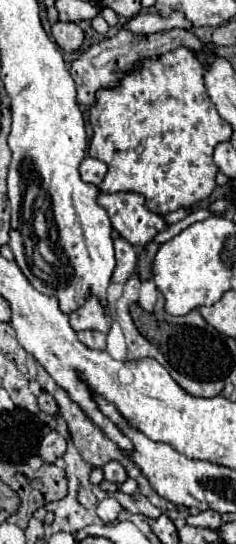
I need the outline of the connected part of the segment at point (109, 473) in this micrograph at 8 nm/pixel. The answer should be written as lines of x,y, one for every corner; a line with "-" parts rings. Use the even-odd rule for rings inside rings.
109,461
109,463
103,467
103,475
105,475
107,481
113,481
113,483
117,483
117,485
121,485
121,483
127,479
127,473
125,473
123,465
117,463
117,461

